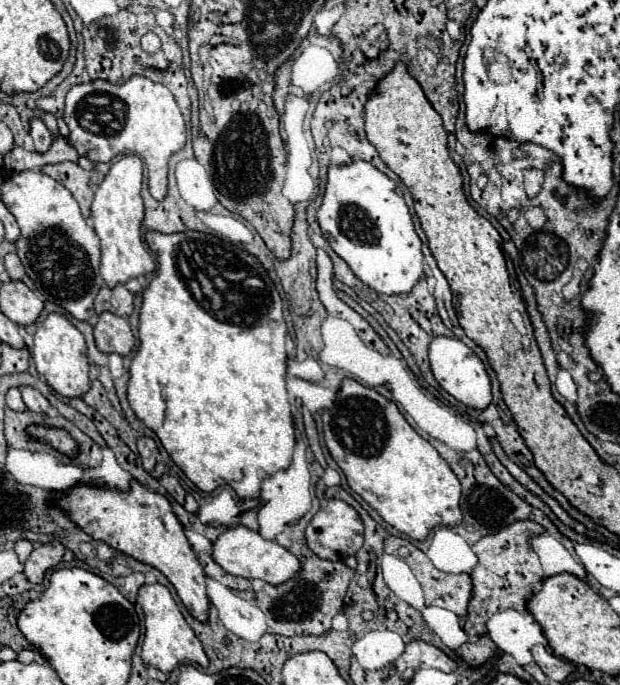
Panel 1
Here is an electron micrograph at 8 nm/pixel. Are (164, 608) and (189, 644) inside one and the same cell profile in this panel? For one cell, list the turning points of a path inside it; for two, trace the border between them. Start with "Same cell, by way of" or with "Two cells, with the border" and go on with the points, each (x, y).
Same cell, by way of (175, 628)

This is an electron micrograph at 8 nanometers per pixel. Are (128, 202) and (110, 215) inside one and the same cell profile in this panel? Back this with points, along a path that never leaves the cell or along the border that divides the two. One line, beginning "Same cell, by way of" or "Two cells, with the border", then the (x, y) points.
Same cell, by way of (124, 217)

